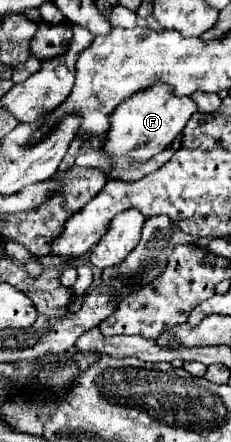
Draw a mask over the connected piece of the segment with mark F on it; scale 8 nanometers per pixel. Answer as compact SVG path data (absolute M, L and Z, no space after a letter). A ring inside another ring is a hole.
M154 84L144 92L136 92L114 110L114 116L110 116L110 128L102 140L102 150L108 156L130 156L138 162L146 162L162 152L184 130L196 110L198 106L190 96L178 98L168 84Z

